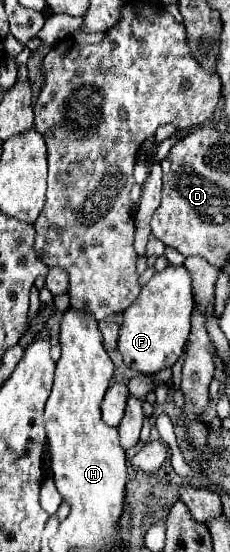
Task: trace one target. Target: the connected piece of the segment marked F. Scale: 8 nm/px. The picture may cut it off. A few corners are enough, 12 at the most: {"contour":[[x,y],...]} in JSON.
{"contour":[[166,267],[124,311],[118,349],[142,375],[190,333],[192,275]]}

